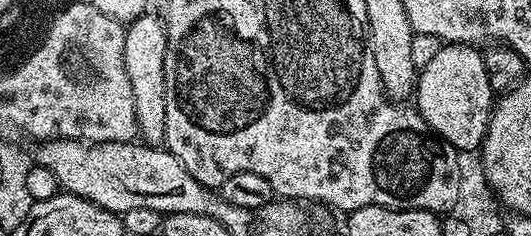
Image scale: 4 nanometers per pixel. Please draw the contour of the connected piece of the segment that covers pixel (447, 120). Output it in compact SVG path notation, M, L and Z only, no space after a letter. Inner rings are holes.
M460 43L437 48L419 68L414 88L415 110L428 124L428 130L439 136L449 148L460 153L475 152L484 142L494 106L494 92L484 55L477 48Z

